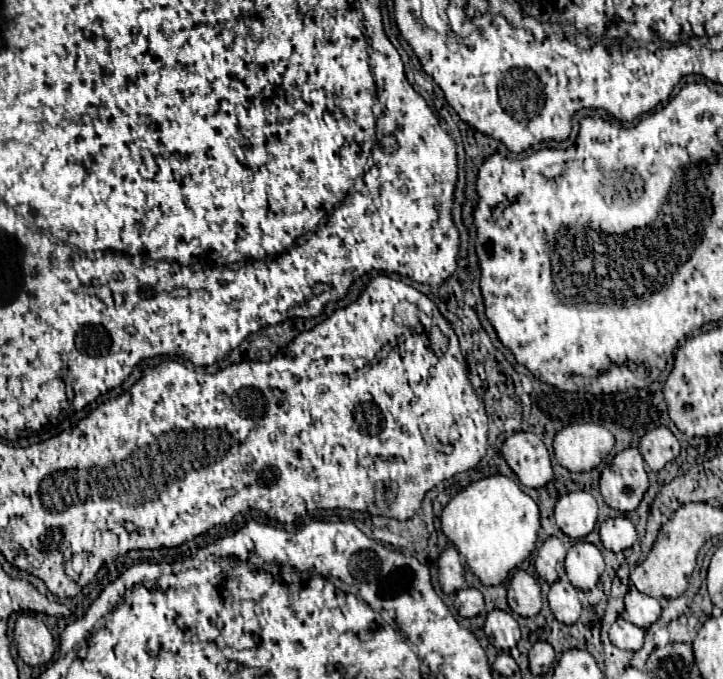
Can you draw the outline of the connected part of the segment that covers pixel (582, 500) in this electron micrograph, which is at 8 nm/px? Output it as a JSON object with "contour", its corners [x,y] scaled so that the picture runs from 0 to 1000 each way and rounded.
{"contour":[[[791,723],[772,735],[766,761],[772,776],[788,794],[805,794],[822,782],[827,764],[827,741],[811,723]]]}

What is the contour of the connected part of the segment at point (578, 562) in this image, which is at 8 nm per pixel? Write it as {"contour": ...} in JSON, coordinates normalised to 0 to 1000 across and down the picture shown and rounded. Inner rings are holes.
{"contour":[[[799,797],[786,809],[783,847],[797,867],[805,870],[822,867],[833,841],[835,841],[835,820],[824,803]]]}

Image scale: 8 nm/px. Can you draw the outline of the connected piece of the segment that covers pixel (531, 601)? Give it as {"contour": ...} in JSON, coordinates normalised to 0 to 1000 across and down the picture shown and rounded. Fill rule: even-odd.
{"contour":[[[714,841],[703,862],[703,891],[722,909],[739,909],[750,897],[750,873],[744,856],[728,841]]]}

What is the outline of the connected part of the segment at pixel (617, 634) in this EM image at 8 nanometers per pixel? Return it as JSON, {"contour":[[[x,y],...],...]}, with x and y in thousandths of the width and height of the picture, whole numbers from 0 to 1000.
{"contour":[[[855,909],[855,915],[849,918],[849,923],[844,926],[844,944],[855,953],[855,956],[871,956],[871,959],[882,959],[891,947],[891,926],[880,923],[877,918]]]}

